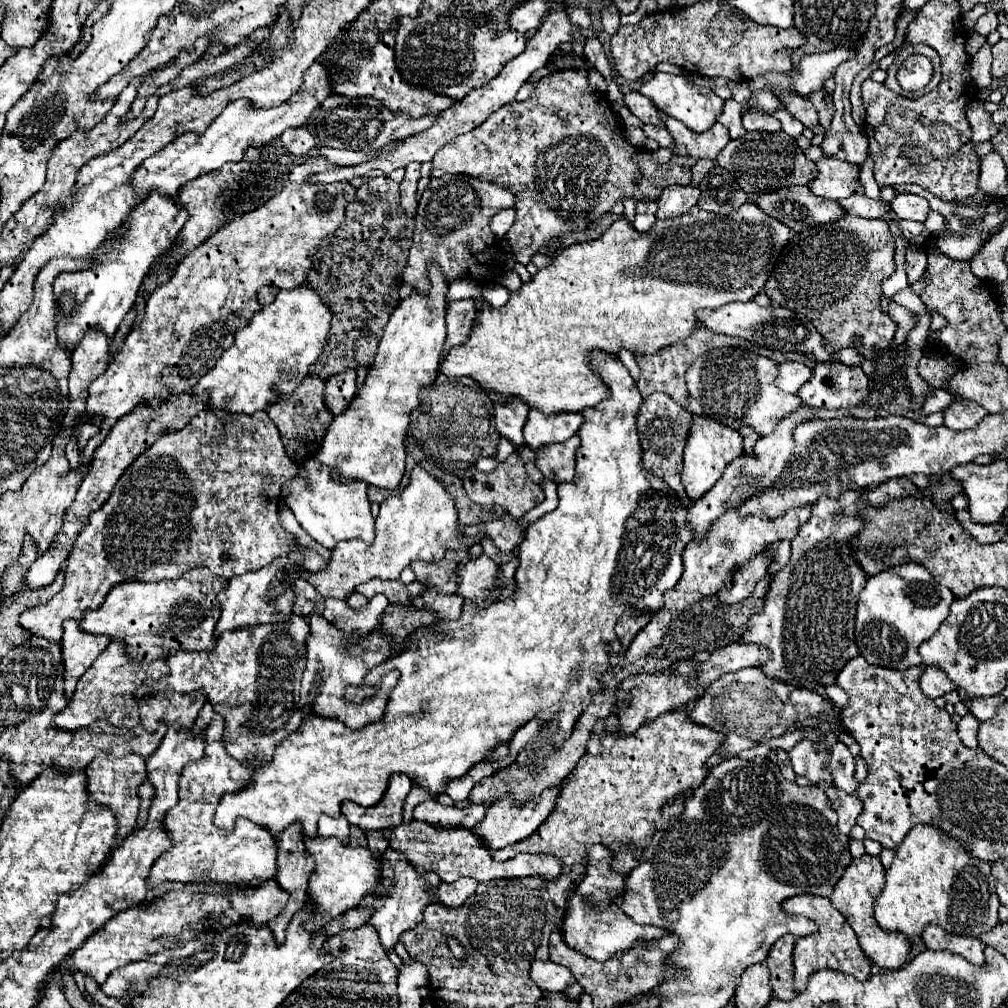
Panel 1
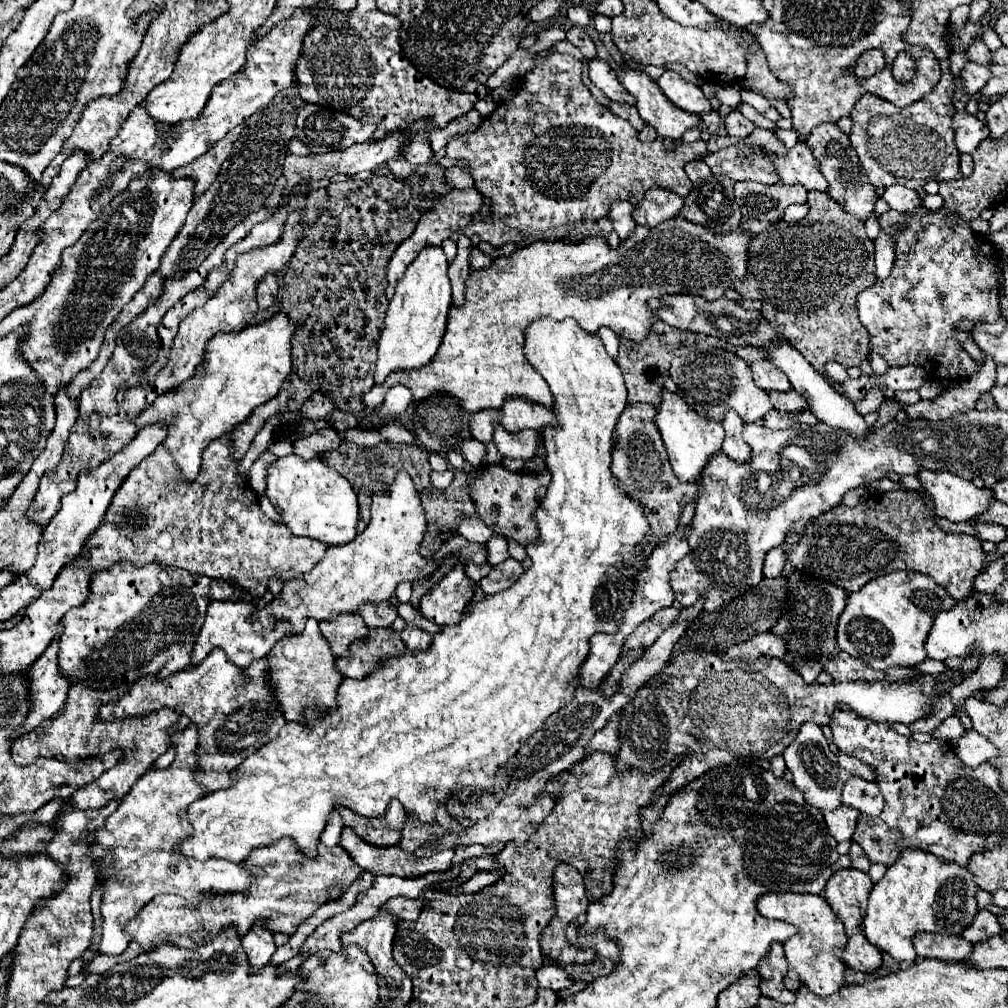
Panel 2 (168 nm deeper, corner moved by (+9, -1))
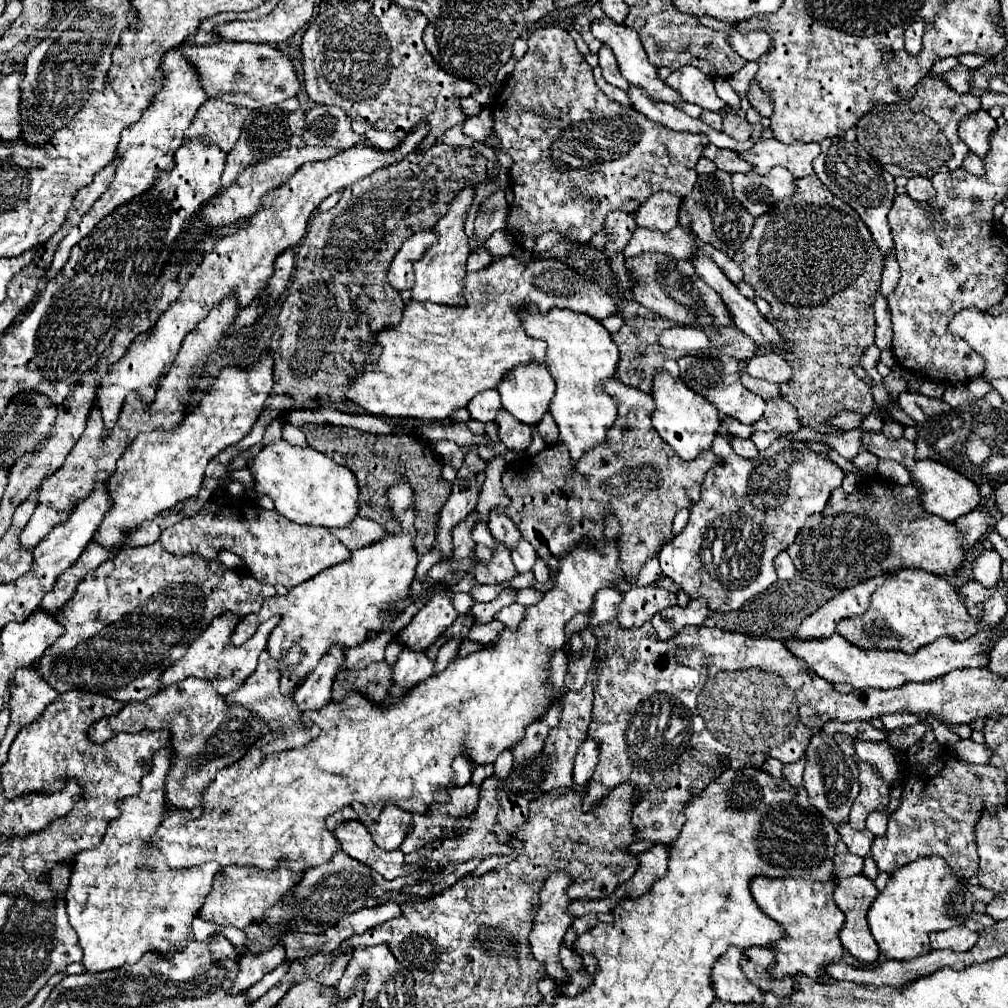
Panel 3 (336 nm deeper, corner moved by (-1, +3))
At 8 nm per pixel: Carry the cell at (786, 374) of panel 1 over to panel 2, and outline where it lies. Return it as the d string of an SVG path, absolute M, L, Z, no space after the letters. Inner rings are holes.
M768 360L752 362L750 370L752 370L754 384L758 388L762 388L762 390L780 390L780 392L790 390L790 382L786 380L786 374L778 372L778 368L768 364Z

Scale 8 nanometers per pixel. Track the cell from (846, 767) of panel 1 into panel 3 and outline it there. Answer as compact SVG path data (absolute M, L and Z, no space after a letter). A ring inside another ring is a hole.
M880 808L876 812L870 812L868 818L866 818L866 828L876 834L876 836L882 836L882 832L886 830L886 822L888 822L888 808Z

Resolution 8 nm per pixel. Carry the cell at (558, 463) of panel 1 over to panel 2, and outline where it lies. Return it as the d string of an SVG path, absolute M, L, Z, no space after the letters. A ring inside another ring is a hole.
M502 426L494 428L494 444L504 458L534 458L538 450L538 436L536 430L522 430L522 432L506 432Z

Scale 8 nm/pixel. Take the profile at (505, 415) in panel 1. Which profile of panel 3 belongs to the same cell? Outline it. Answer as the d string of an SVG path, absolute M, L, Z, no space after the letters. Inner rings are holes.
M488 390L488 392L480 392L480 396L472 398L472 404L468 404L468 412L474 420L482 422L482 424L490 424L494 422L496 414L502 410L502 402L500 402L500 394L498 390Z

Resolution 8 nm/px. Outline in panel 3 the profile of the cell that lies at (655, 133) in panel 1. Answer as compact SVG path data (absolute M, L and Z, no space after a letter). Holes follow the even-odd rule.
M598 66L594 68L594 78L596 78L598 86L600 86L600 88L606 92L606 96L608 96L610 100L618 102L620 106L632 106L632 102L630 102L630 98L628 98L628 94L626 94L624 90L620 90L620 88L616 88L616 86L612 86L612 84L604 82L604 78L600 76L600 68L598 68Z

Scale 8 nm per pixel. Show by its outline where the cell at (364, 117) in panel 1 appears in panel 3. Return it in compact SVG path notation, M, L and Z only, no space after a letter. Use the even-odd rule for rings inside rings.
M316 104L306 114L302 138L308 146L352 148L364 140L364 134L356 134L352 130L352 120L342 108Z

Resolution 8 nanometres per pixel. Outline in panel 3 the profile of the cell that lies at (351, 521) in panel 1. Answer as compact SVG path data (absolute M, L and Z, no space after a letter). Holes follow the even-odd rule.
M284 440L272 442L250 462L256 484L250 496L268 494L276 510L302 526L320 528L348 528L358 516L358 482L346 466L336 464L328 456L310 446L292 446Z

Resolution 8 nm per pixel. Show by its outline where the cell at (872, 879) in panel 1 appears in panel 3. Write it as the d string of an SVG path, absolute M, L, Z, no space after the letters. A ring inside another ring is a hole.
M854 874L854 876L850 876L850 878L840 880L834 892L836 892L836 898L834 898L834 900L836 900L838 908L840 908L840 910L844 912L844 916L846 916L846 924L844 924L842 932L840 932L842 946L844 946L858 962L862 962L862 964L874 964L874 962L878 960L880 950L878 950L878 944L876 944L874 936L870 934L870 928L868 928L868 922L866 922L866 914L868 914L870 904L872 904L872 902L876 900L876 896L878 896L878 888L874 886L874 882L872 882L868 876L864 876L864 874Z

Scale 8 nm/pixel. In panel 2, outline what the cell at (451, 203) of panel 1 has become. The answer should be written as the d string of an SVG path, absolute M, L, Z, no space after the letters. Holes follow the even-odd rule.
M452 190L448 196L440 198L440 200L436 202L436 208L434 208L432 212L426 212L426 214L420 218L420 222L418 222L416 230L412 232L412 236L406 238L406 240L396 248L394 256L388 260L388 264L386 264L386 278L388 278L388 282L390 282L392 286L396 286L398 280L404 278L404 272L406 272L408 264L420 254L420 250L422 250L424 246L428 246L428 244L434 244L434 246L436 246L436 244L444 242L446 238L450 238L450 236L458 230L460 218L478 214L482 202L484 202L484 200L482 200L482 196L480 196L476 190Z

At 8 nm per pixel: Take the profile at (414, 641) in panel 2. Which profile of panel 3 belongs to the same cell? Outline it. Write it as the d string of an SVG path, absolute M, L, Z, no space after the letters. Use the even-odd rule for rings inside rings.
M404 648L398 656L398 662L394 664L394 690L388 694L386 702L400 692L400 688L412 688L412 684L418 684L420 680L426 680L434 672L436 660L428 656L428 650L416 650L416 648Z

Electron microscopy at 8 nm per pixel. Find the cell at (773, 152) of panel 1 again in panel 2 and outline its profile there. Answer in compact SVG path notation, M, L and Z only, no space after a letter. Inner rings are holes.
M730 146L720 152L706 154L702 158L712 174L724 174L730 180L752 180L760 184L778 184L774 164L768 160L768 154L758 146Z

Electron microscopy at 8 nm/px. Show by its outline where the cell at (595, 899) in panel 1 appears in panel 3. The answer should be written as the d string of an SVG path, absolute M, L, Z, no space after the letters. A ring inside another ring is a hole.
M556 870L548 876L544 888L540 890L540 908L538 908L538 916L534 918L534 930L530 934L530 946L532 946L532 954L536 960L540 960L546 966L546 974L550 978L559 982L569 982L569 976L560 962L558 950L562 944L562 938L566 934L566 930L570 928L574 916L568 912L572 900L568 898L568 888L574 884L574 878L570 876L568 870Z

